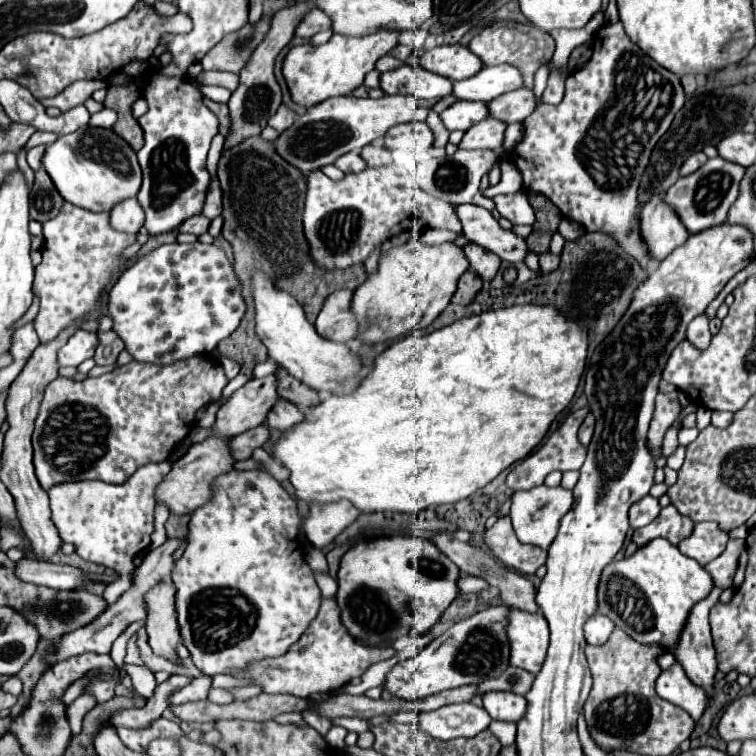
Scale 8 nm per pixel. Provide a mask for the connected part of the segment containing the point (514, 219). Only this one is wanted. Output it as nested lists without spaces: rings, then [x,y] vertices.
[[[517,191],[517,193],[509,193],[509,195],[497,195],[493,201],[497,205],[497,211],[505,219],[509,219],[513,225],[533,225],[535,213],[527,201],[525,191]]]

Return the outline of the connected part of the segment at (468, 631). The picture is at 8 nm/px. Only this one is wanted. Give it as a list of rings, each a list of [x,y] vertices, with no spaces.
[[[503,605],[487,607],[469,619],[457,621],[457,625],[451,625],[413,659],[397,663],[387,673],[383,687],[397,699],[419,701],[421,697],[429,697],[439,691],[463,685],[479,685],[485,679],[501,675],[509,665],[509,639],[505,635],[505,625],[507,607]]]

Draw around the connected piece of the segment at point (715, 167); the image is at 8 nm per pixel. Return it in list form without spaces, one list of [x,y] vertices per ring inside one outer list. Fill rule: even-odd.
[[[723,157],[709,159],[701,169],[697,169],[687,177],[679,177],[673,183],[665,193],[665,203],[679,213],[689,233],[699,233],[713,225],[721,225],[727,219],[729,207],[733,205],[733,201],[737,201],[739,183],[743,175],[745,175],[745,167],[741,165],[733,165]]]

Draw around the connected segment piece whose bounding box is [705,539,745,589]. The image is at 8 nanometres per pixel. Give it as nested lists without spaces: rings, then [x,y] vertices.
[[[729,539],[727,549],[705,567],[709,571],[709,575],[713,577],[717,587],[723,587],[723,589],[731,587],[735,571],[739,567],[739,555],[741,555],[743,549],[745,549],[745,541]]]

